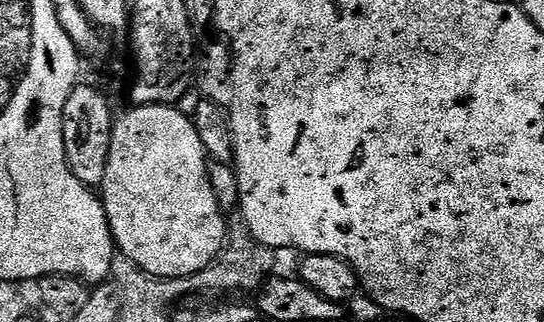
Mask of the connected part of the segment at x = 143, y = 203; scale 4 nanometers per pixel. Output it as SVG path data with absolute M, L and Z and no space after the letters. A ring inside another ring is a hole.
M175 105L132 106L131 111L114 120L109 161L101 188L103 208L118 254L145 269L145 273L153 273L162 279L184 279L201 273L201 269L223 254L229 238L228 220L217 205L209 181L208 153L201 145L201 137L197 137L192 116L182 115L179 109Z

